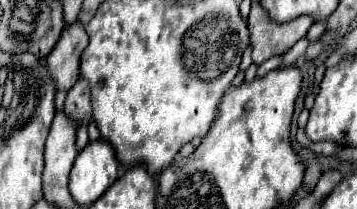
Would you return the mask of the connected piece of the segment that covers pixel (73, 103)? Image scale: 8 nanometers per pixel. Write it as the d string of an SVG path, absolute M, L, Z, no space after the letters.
M79 78L73 88L67 92L65 100L65 112L75 120L83 122L91 118L91 102L89 102L89 82L85 78Z

